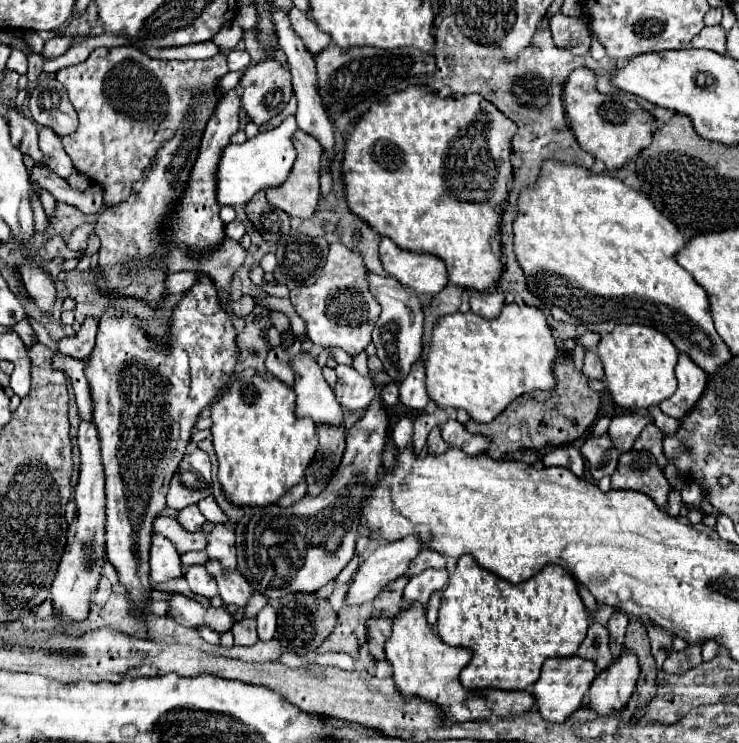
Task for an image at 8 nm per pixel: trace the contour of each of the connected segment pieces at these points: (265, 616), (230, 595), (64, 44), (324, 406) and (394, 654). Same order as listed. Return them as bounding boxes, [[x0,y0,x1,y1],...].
[[257,603,277,639],[205,559,251,607],[43,37,71,59],[291,351,343,427],[385,605,535,721]]

